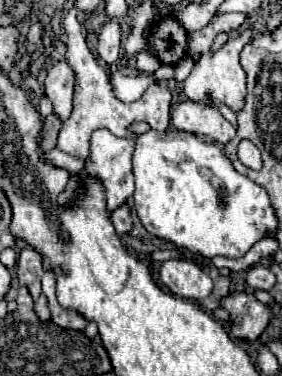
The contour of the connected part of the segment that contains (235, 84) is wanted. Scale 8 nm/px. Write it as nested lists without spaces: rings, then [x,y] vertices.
[[[252,28],[243,33],[242,37],[230,39],[224,47],[220,47],[218,51],[208,49],[204,53],[200,53],[194,59],[192,71],[188,75],[188,79],[184,81],[184,93],[188,99],[192,101],[206,101],[206,97],[212,97],[214,101],[226,103],[232,111],[240,109],[244,105],[244,93],[246,93],[246,73],[242,71],[240,63],[238,63],[238,55],[252,38]]]

